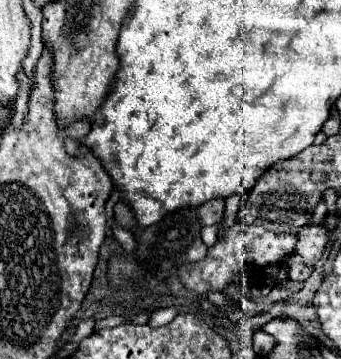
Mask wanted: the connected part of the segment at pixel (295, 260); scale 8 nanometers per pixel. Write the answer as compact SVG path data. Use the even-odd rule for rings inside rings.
M292 254L288 258L288 262L290 262L290 280L294 280L294 282L306 282L308 276L312 274L312 268L306 268L302 264L302 258L298 254Z

